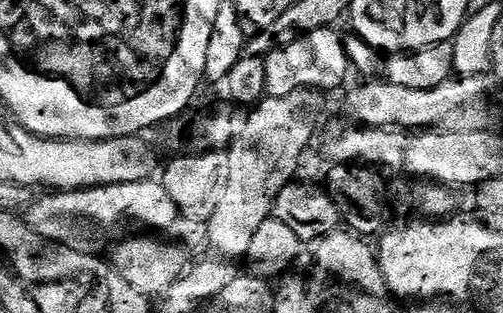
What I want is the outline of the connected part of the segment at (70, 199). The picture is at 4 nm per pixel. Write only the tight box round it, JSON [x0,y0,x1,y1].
[24,180,179,252]

